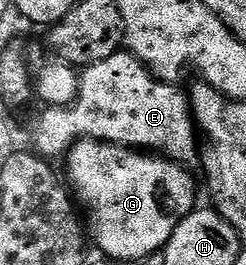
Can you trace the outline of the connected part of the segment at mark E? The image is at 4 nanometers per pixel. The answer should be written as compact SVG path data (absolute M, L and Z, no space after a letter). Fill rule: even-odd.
M122 49L118 54L85 68L78 81L78 100L71 107L52 107L43 110L34 127L33 150L47 160L54 161L57 155L65 156L70 148L82 139L99 139L101 143L115 143L117 147L133 147L153 153L174 163L190 165L200 155L200 135L196 130L194 113L190 109L190 96L174 83L165 83L150 72L144 64Z

